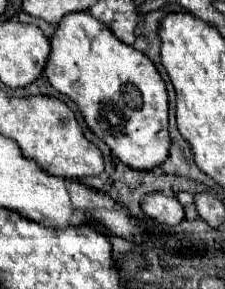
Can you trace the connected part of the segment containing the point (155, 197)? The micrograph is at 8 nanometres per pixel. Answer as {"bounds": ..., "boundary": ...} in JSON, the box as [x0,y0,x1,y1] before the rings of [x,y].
{"bounds":[141,193,185,225],"boundary":[[[151,193],[143,199],[141,203],[145,215],[157,223],[163,223],[163,225],[177,225],[183,221],[185,217],[185,211],[183,211],[183,205],[171,197],[171,195],[163,195],[163,193]]]}

